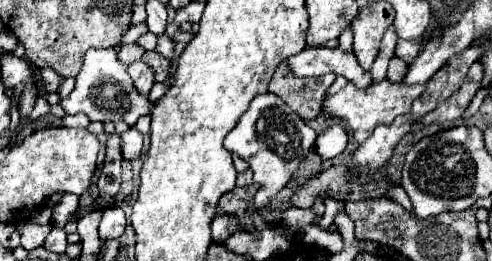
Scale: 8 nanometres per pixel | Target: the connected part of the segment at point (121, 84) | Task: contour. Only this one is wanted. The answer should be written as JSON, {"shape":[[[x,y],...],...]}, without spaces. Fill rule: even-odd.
{"shape":[[[114,47],[110,49],[88,49],[88,55],[84,59],[84,65],[80,73],[76,75],[76,87],[74,91],[66,97],[66,107],[62,109],[68,115],[76,113],[86,113],[90,121],[126,121],[128,125],[136,125],[136,121],[142,115],[152,115],[154,101],[148,95],[140,95],[126,71],[128,67],[118,61],[118,51]]]}

